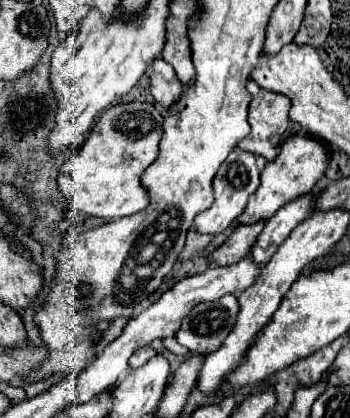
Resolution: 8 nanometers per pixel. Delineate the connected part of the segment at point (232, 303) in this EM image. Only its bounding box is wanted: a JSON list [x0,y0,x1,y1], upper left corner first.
[176,294,240,354]

